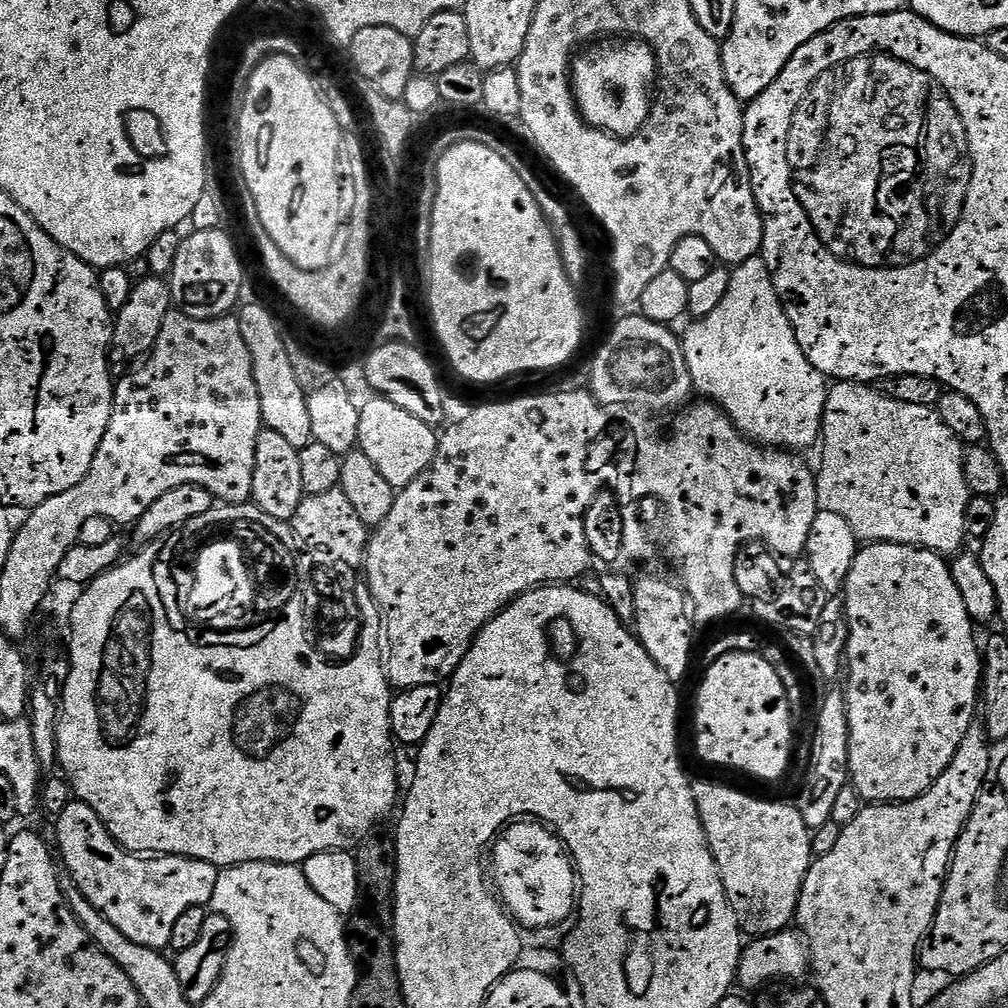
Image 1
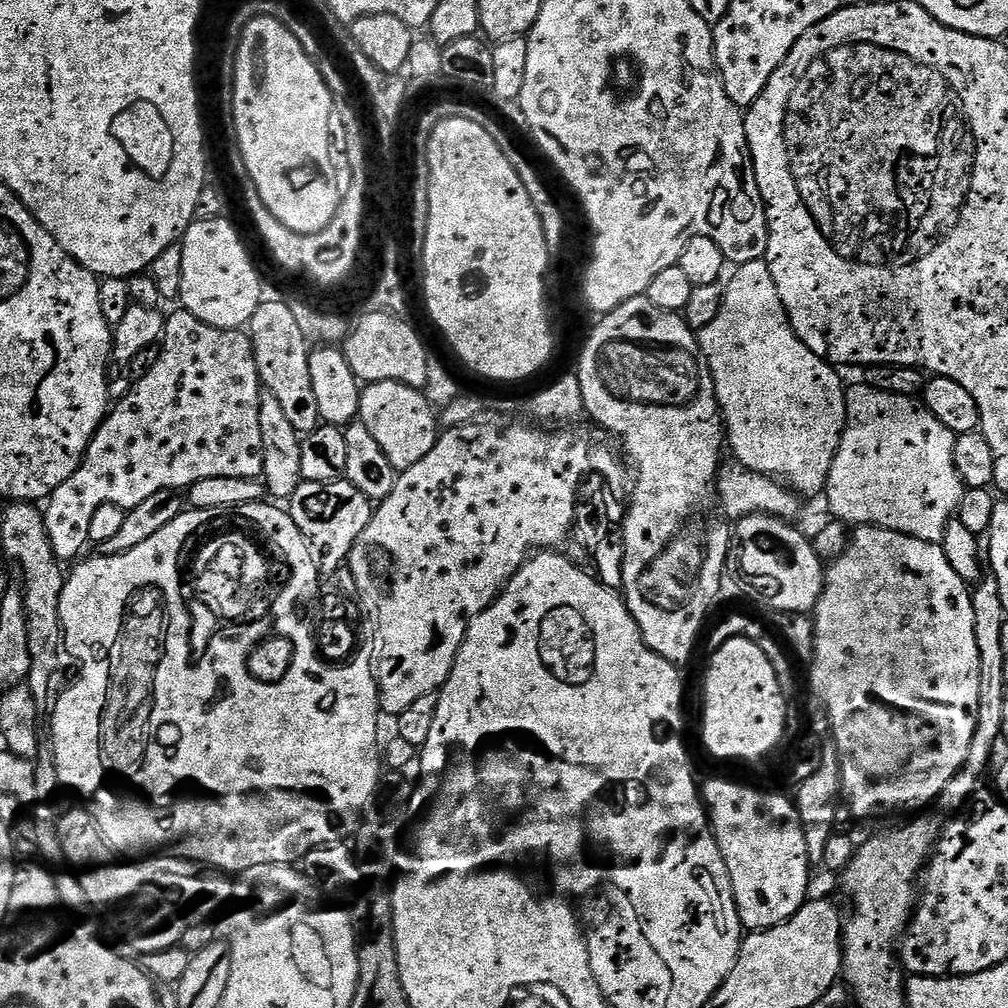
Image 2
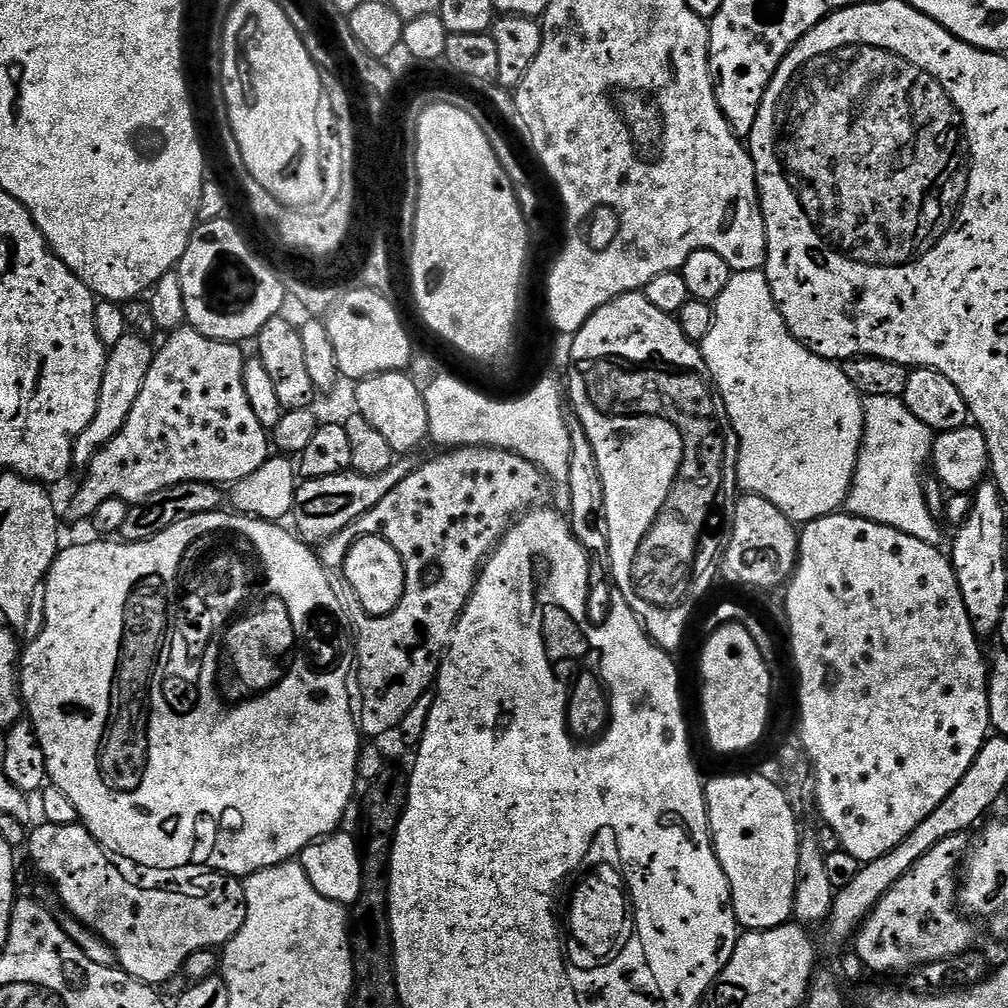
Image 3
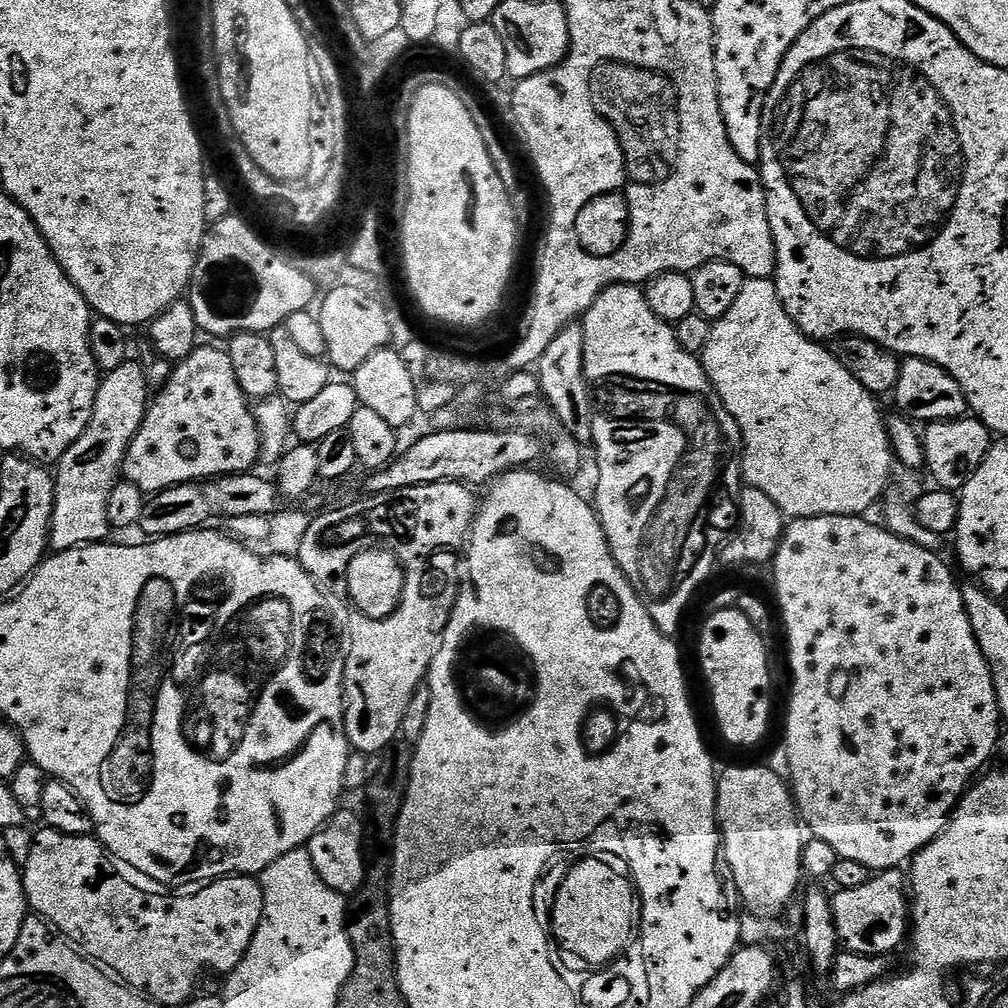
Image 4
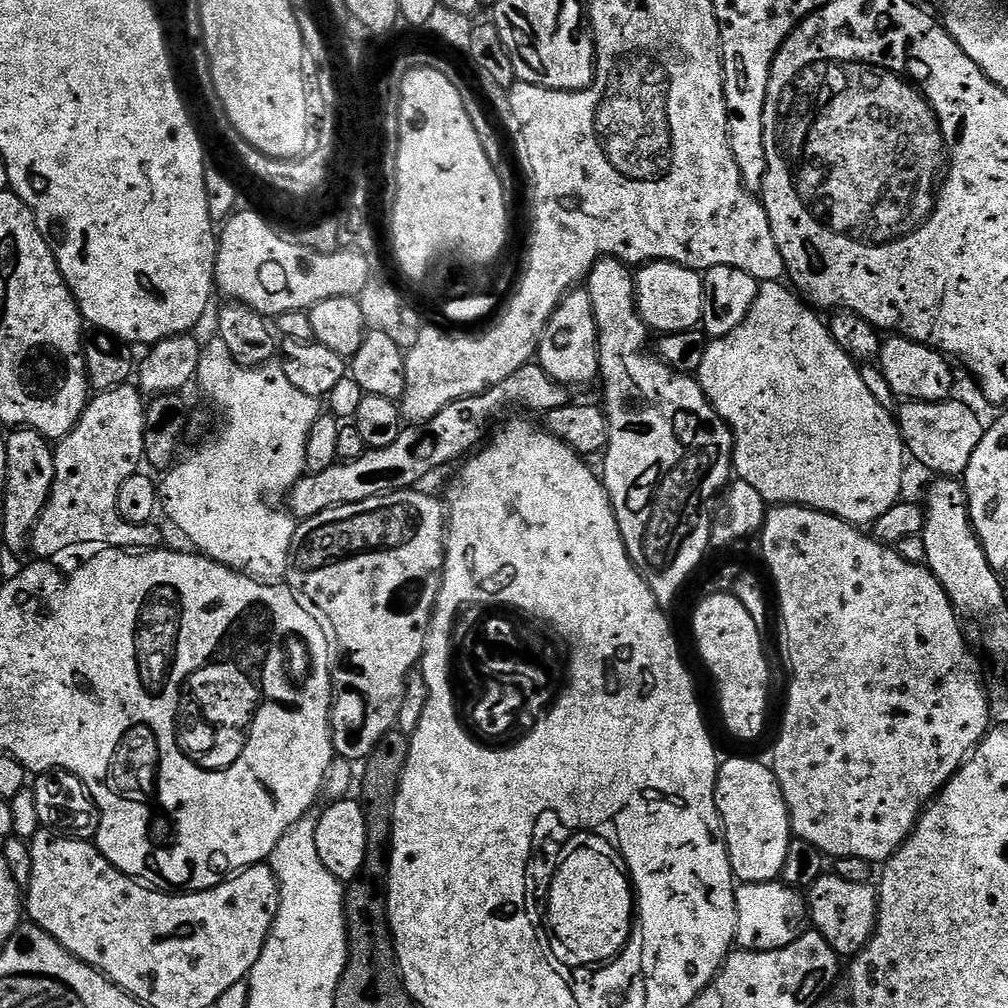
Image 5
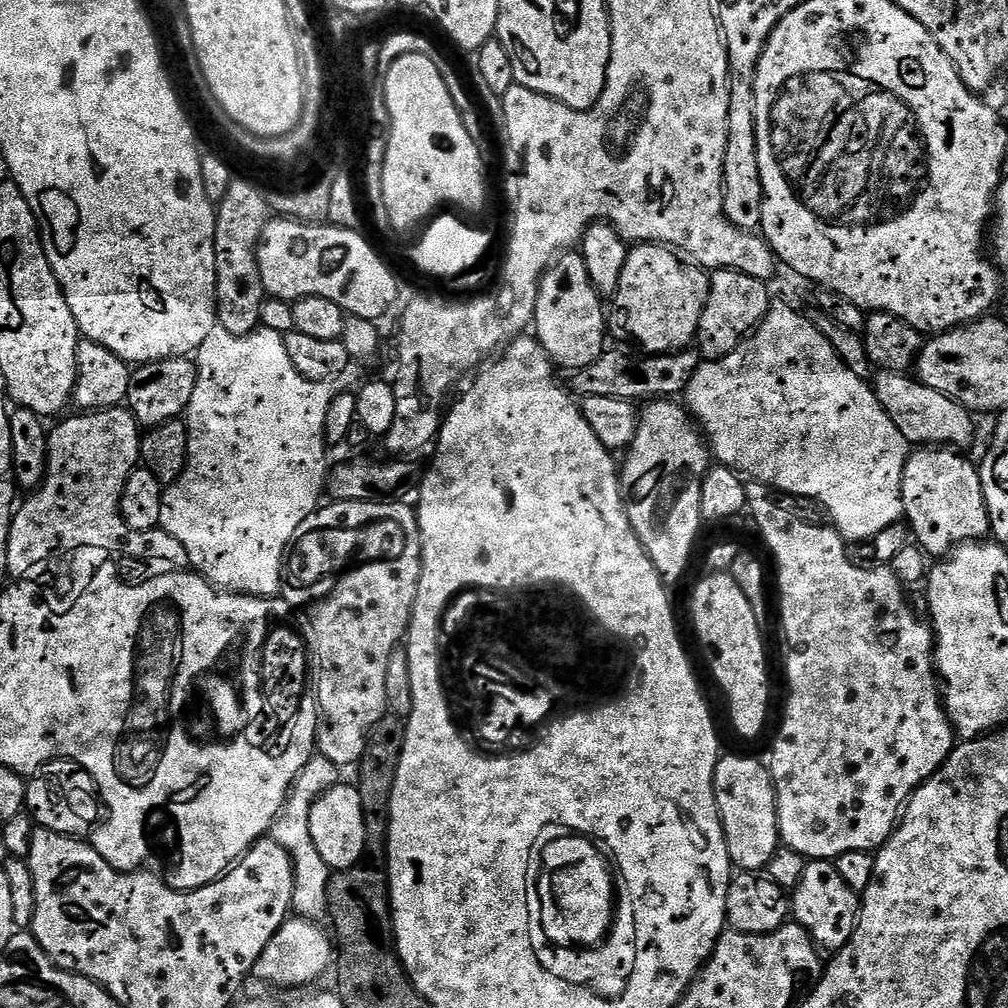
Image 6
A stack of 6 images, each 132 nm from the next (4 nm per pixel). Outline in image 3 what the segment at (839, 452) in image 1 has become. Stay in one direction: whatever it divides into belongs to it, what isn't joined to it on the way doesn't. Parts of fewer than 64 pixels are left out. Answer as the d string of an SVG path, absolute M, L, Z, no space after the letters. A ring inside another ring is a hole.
M867 397L864 402L864 441L858 454L858 466L852 479L852 488L848 492L847 515L866 518L870 522L878 522L882 526L902 530L902 534L910 534L927 544L939 545L941 525L931 516L928 498L924 494L925 473L923 472L924 468L926 472L926 465L932 455L933 439L932 429L926 427L918 418L914 418L914 414L910 414L901 397Z

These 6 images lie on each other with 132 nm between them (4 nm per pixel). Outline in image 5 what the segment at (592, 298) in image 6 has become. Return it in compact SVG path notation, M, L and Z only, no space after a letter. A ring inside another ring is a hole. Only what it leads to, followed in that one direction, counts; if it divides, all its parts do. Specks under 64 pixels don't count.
M577 286L571 292L565 294L560 299L560 304L550 314L546 330L540 339L540 351L538 353L538 363L542 370L554 382L575 386L575 384L588 384L595 381L600 375L600 335L598 326L594 322L594 302L590 302L590 294L587 287Z

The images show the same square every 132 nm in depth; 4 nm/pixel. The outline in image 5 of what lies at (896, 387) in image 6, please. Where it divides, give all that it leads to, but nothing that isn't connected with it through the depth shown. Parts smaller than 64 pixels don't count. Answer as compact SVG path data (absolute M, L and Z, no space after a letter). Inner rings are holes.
M956 399L942 402L910 400L898 408L900 436L904 439L907 455L940 478L963 477L966 466L970 466L970 458L974 458L974 450L978 450L978 442L984 437L985 421L980 421L979 414L970 405Z

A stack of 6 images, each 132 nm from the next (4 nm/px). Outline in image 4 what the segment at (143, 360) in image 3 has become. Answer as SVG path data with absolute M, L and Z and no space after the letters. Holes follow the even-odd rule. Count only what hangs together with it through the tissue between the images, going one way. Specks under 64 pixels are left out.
M128 359L118 366L118 370L107 373L101 379L86 430L72 443L70 450L60 457L54 468L56 493L50 529L50 548L53 553L81 548L84 544L99 544L109 539L106 506L114 486L121 479L128 448L142 426L149 403L150 389L145 371L135 359Z

